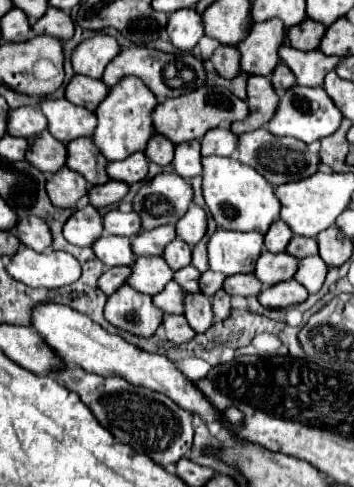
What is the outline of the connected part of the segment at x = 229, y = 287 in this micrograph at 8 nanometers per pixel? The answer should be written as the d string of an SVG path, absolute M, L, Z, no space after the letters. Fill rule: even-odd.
M239 273L239 275L231 275L223 281L223 291L227 291L229 295L241 295L241 297L249 297L249 295L259 295L261 291L261 283L253 273Z

